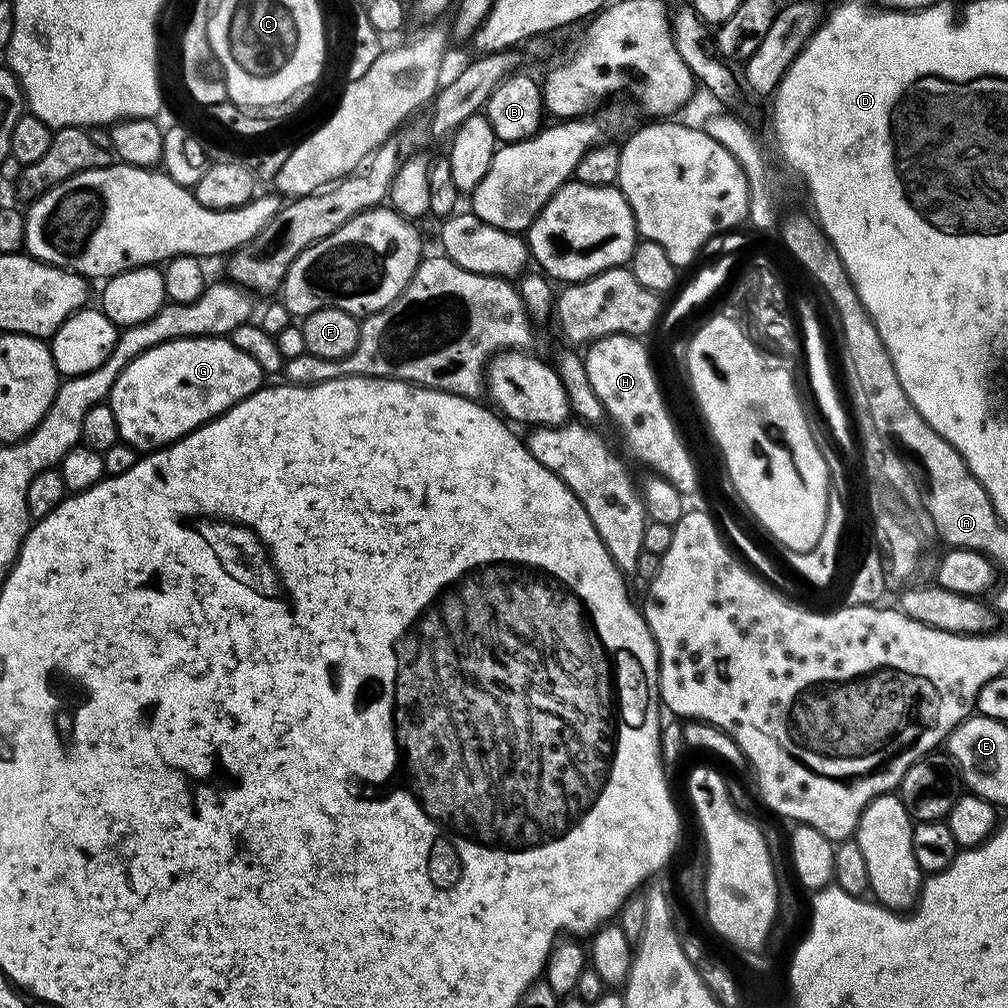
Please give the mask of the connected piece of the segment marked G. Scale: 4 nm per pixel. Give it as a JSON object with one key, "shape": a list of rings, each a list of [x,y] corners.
{"shape":[[[189,336],[187,340],[168,340],[131,360],[126,370],[122,370],[118,382],[114,382],[110,403],[114,418],[118,418],[121,441],[132,448],[141,448],[139,451],[147,454],[157,448],[168,447],[194,429],[215,420],[223,412],[230,411],[235,404],[254,395],[265,380],[266,374],[258,366],[258,362],[254,362],[250,354],[242,354],[242,350],[238,350],[231,339]]]}

